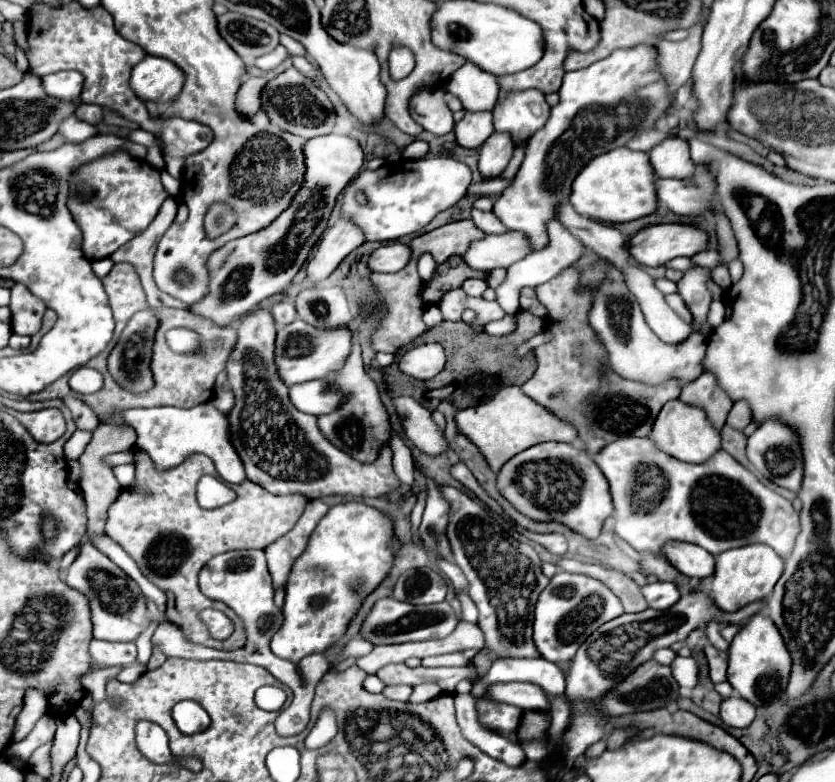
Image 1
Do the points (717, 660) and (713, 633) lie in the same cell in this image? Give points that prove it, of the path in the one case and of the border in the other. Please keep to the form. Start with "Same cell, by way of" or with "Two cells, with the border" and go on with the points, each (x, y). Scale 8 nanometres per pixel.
Two cells, with the border (708, 643), (711, 643), (713, 646), (715, 646), (715, 648), (718, 648), (720, 651), (728, 651)

